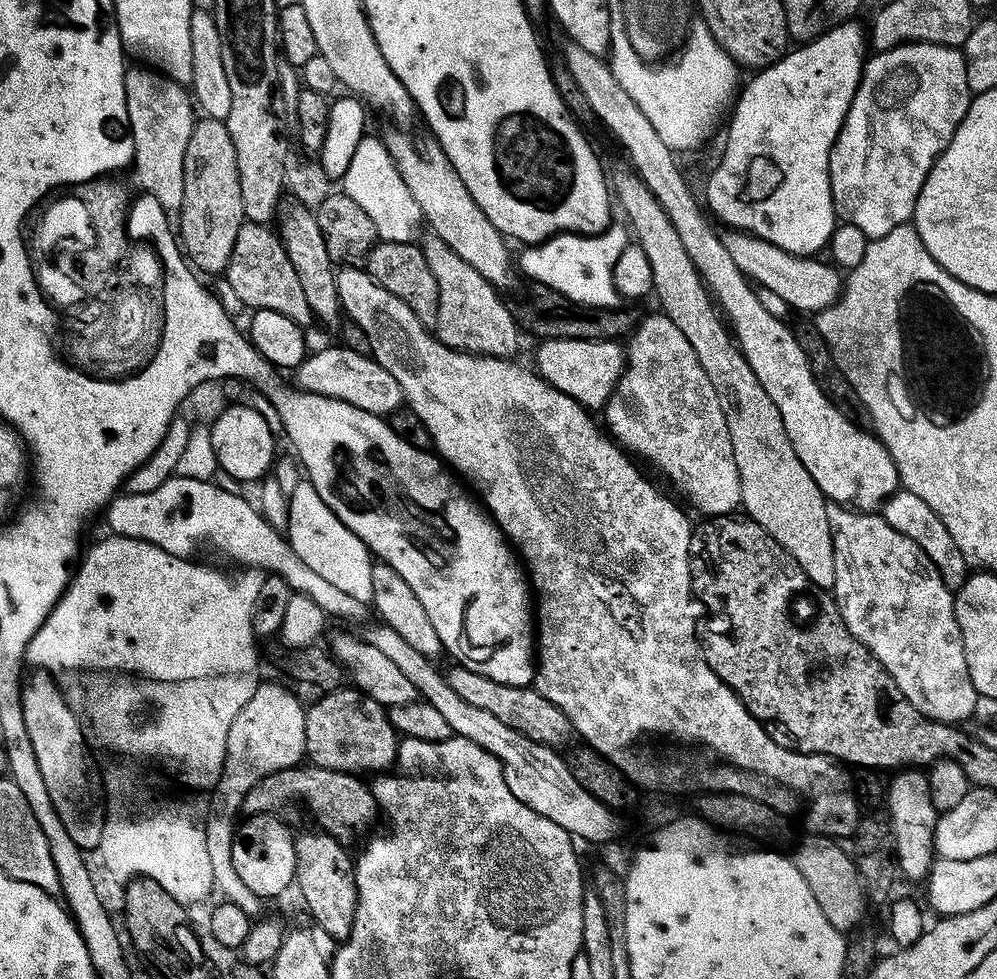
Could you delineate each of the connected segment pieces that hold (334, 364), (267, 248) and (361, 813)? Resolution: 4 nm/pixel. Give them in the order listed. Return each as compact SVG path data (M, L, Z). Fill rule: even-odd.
M347 346L339 347L308 354L294 369L295 383L306 392L350 402L350 406L358 406L358 410L366 410L381 418L401 411L405 398L402 386L398 386L398 378L394 378L394 374L390 374L390 370L372 359L371 355L355 352Z
M245 222L240 227L238 242L234 242L234 250L230 254L226 269L228 284L232 287L233 294L241 300L241 305L252 310L277 311L297 325L307 326L306 324L313 323L314 317L306 302L306 294L302 294L298 274L294 274L294 266L290 266L290 258L280 242L279 235L270 229L271 227L251 222Z
M297 766L278 770L266 778L262 778L246 794L242 809L245 817L267 816L280 814L287 804L297 800L305 804L312 811L312 816L317 820L319 827L331 836L345 838L344 836L356 836L364 832L378 817L376 799L372 789L367 783L363 784L359 775L350 772L335 772L329 768L317 768L315 766Z

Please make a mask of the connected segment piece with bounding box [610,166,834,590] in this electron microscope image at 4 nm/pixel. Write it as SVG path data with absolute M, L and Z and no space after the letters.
M623 167L616 168L613 172L611 169L610 191L618 201L619 211L621 208L632 223L630 232L635 243L642 245L646 250L646 258L650 258L650 268L654 270L654 296L660 299L660 304L664 307L661 308L663 315L668 316L670 322L674 322L674 326L682 330L682 334L686 334L686 342L694 346L694 354L698 354L698 362L702 362L702 370L706 370L706 378L710 378L718 394L726 426L730 430L730 446L734 446L734 462L738 466L742 486L740 503L743 511L747 519L762 526L766 534L773 536L796 559L798 566L802 566L809 585L820 590L831 590L834 586L834 538L830 534L830 518L826 518L829 501L822 494L822 490L818 490L818 482L810 478L810 470L806 470L798 454L794 454L794 446L786 434L782 414L778 414L778 406L774 406L770 394L766 394L762 382L758 382L758 374L750 370L731 331L726 327L707 284L698 274L694 262L690 262L686 246L682 246L682 241L678 239L678 230L674 230L674 222L670 222L666 210L662 210L658 198L650 194L646 182L642 182L638 173L631 167Z

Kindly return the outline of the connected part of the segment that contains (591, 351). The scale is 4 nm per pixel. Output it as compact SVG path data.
M544 338L536 348L534 368L549 384L559 392L565 392L589 410L603 409L612 396L620 376L624 373L626 352L615 344L615 339L565 340L563 338Z

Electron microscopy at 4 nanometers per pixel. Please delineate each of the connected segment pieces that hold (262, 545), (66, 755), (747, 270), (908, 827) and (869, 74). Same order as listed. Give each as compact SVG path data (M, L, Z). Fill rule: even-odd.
M174 475L166 482L162 482L162 486L158 486L158 490L150 490L150 494L134 494L133 492L117 494L112 497L112 502L106 509L109 528L107 531L128 536L132 540L141 540L152 544L155 548L161 548L166 554L185 558L195 557L195 552L200 552L203 548L213 548L214 551L221 552L222 555L229 556L232 560L237 560L240 563L237 565L262 568L265 573L282 577L292 587L295 595L314 598L314 602L318 602L318 606L322 606L322 610L329 617L349 616L352 620L363 618L364 608L366 608L365 601L350 598L350 594L338 590L338 586L333 586L327 578L314 574L314 570L310 570L310 566L306 566L306 562L302 562L302 558L298 558L296 551L282 535L281 529L279 532L278 529L272 528L270 521L263 520L256 513L255 506L250 501L243 500L239 491L228 493L220 488L219 483L212 481L211 484L210 480Z
M36 670L33 673L29 680L27 677L23 681L20 701L26 734L30 736L30 746L34 746L38 758L38 770L42 770L42 779L46 781L46 790L50 790L54 810L58 810L58 818L62 818L62 826L66 826L70 838L74 838L79 848L99 849L106 808L102 803L101 777L97 769L96 772L92 769L93 753L80 727L80 719L72 713L60 685L49 672Z
M728 230L723 233L724 245L730 253L730 258L734 258L734 262L738 265L738 270L742 270L742 274L747 276L749 281L755 282L757 285L774 290L775 294L784 298L791 309L804 310L816 314L829 308L832 304L840 299L842 291L842 276L839 271L831 263L816 260L820 258L809 258L806 256L796 256L793 252L782 250L778 246L774 246L770 241L764 240L761 236L754 236L751 232L741 232L739 230Z
M900 770L886 788L886 813L892 825L892 837L896 843L896 863L899 871L912 880L923 881L934 863L932 833L936 831L938 813L930 798L928 777L920 770Z
M898 44L895 48L885 52L869 55L864 62L864 71L860 73L860 85L850 102L850 110L842 122L842 130L830 150L828 173L832 187L832 205L836 208L837 217L845 224L858 226L858 230L862 230L862 234L866 234L870 238L885 236L890 234L890 230L909 223L914 206L918 202L918 194L922 190L934 162L946 150L950 138L954 138L973 95L974 93L968 89L966 82L966 62L960 48L947 48L941 44Z

